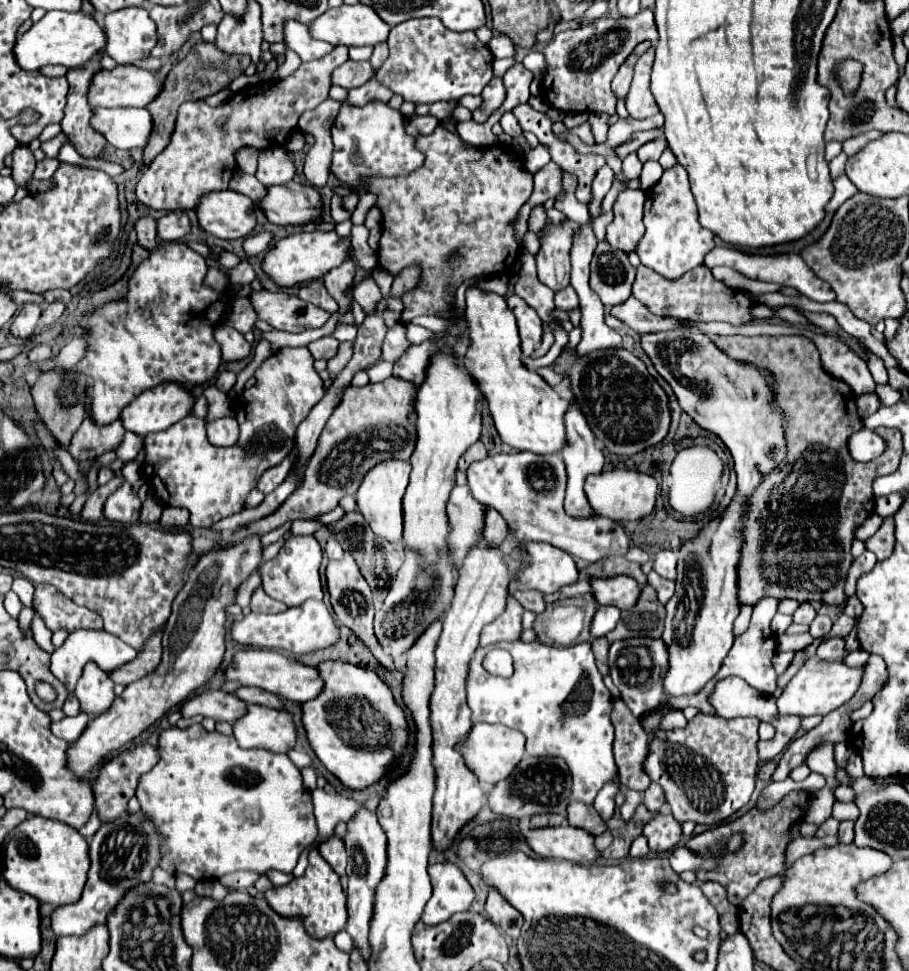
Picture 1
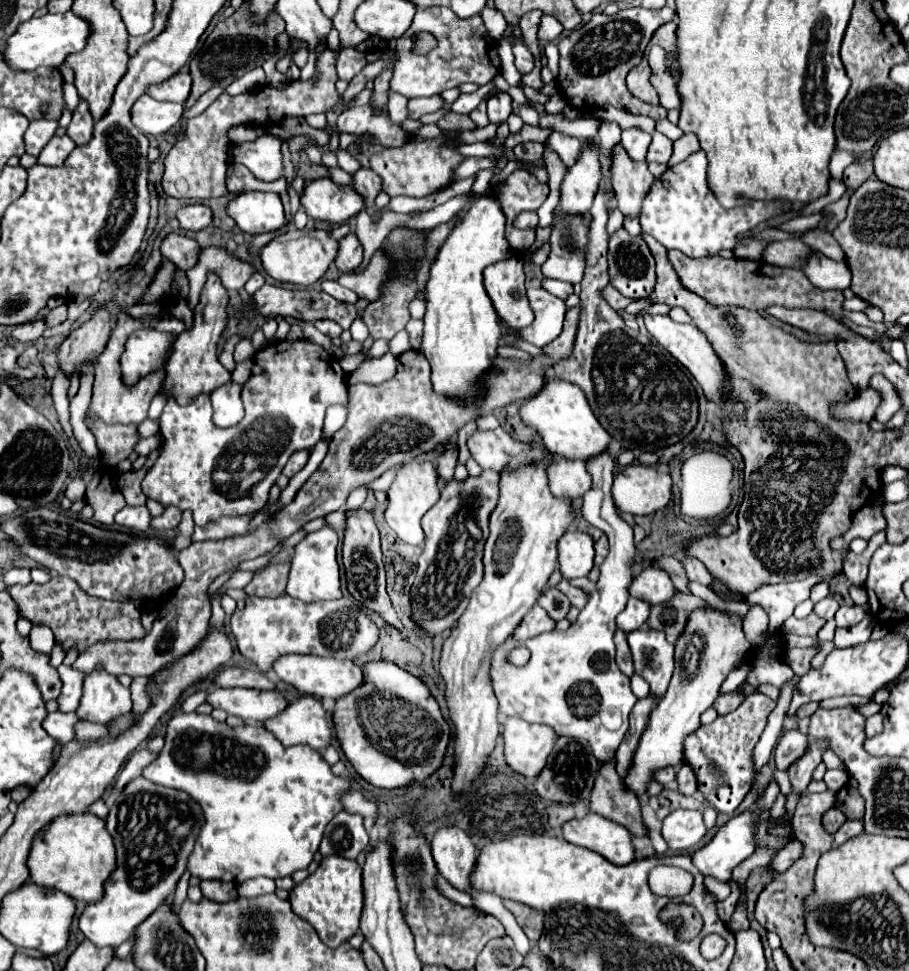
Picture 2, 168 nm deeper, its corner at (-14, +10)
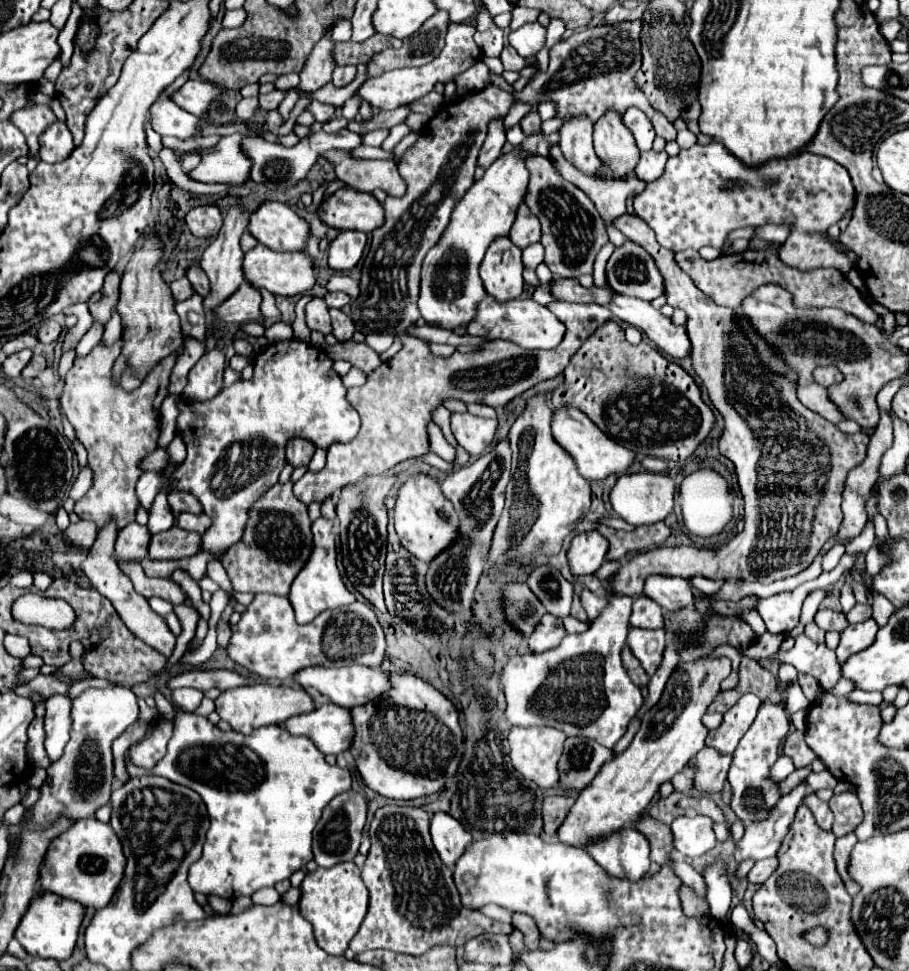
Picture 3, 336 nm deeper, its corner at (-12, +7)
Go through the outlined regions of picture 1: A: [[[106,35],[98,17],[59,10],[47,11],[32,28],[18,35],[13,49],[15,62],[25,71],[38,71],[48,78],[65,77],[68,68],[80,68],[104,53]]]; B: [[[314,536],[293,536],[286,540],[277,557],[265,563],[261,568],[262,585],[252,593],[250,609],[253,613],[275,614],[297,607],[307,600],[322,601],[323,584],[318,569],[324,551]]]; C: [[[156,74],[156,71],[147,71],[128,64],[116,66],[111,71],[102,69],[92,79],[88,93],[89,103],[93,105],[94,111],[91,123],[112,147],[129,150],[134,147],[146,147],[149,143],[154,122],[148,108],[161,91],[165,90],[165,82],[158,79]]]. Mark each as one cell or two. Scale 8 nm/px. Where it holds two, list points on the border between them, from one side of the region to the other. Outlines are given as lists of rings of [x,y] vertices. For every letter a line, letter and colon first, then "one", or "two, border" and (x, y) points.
A: two, border (67, 68), (63, 64), (46, 64), (38, 71)
B: two, border (261, 585), (270, 596), (281, 601), (287, 607)
C: two, border (93, 108), (95, 106), (147, 108)

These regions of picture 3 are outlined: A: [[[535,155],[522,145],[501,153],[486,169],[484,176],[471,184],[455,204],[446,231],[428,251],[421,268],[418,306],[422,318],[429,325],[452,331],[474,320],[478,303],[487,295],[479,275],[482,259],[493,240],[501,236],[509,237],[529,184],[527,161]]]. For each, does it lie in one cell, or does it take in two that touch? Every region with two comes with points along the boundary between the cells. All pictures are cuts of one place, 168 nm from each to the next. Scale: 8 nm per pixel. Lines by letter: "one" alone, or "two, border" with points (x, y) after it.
A: one

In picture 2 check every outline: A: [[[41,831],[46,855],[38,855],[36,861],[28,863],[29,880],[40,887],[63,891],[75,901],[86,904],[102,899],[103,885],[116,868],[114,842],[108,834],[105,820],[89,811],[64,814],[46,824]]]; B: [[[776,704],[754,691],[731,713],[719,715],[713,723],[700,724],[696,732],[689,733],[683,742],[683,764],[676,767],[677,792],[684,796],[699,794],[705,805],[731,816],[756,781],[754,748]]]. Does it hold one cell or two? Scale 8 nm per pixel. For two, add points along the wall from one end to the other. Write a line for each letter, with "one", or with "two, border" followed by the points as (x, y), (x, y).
A: one
B: two, border (683, 764), (687, 764), (694, 772), (697, 793)

